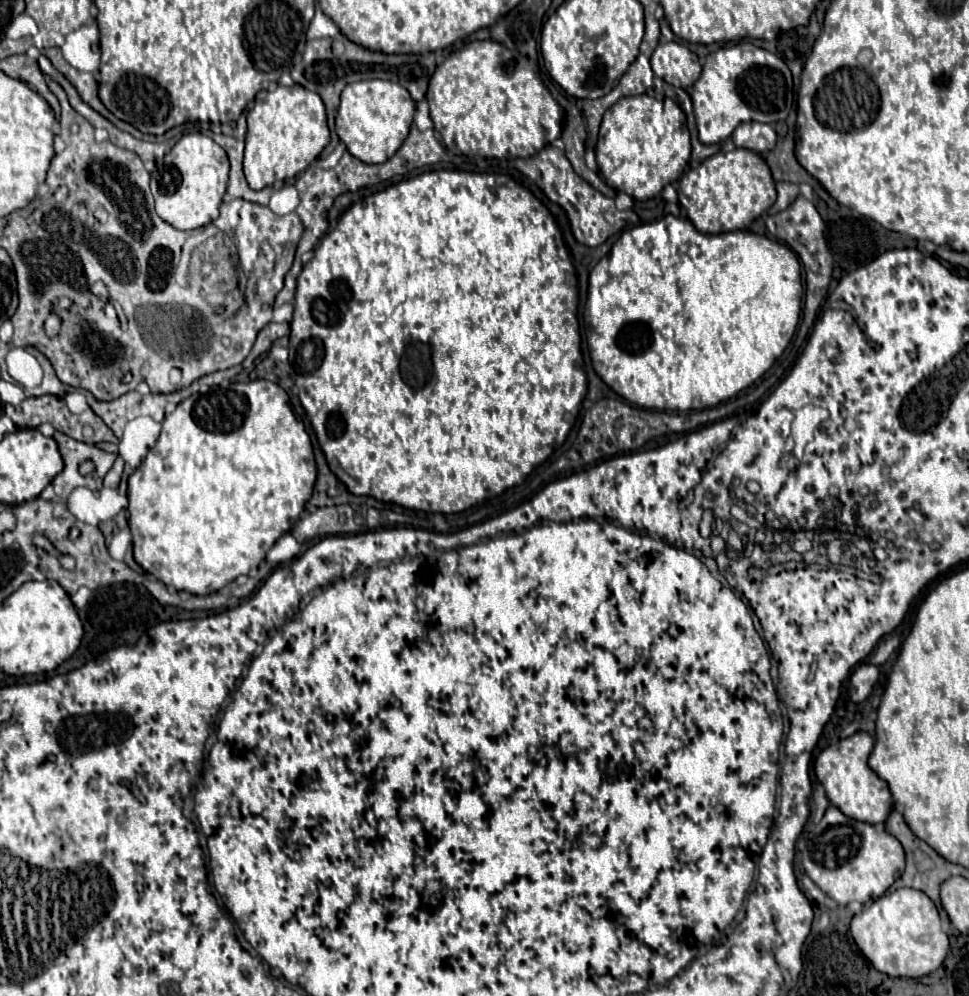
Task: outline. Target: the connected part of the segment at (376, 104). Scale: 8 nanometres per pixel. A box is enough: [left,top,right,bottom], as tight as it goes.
[335,80,415,164]

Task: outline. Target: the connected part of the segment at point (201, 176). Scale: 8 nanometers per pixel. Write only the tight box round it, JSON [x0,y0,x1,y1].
[151,134,229,230]

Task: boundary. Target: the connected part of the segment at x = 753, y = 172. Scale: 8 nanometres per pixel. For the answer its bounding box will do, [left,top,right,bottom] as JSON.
[677,148,776,234]

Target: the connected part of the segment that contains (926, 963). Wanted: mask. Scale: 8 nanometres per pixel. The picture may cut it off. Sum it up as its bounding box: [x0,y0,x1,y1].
[851,888,949,978]

